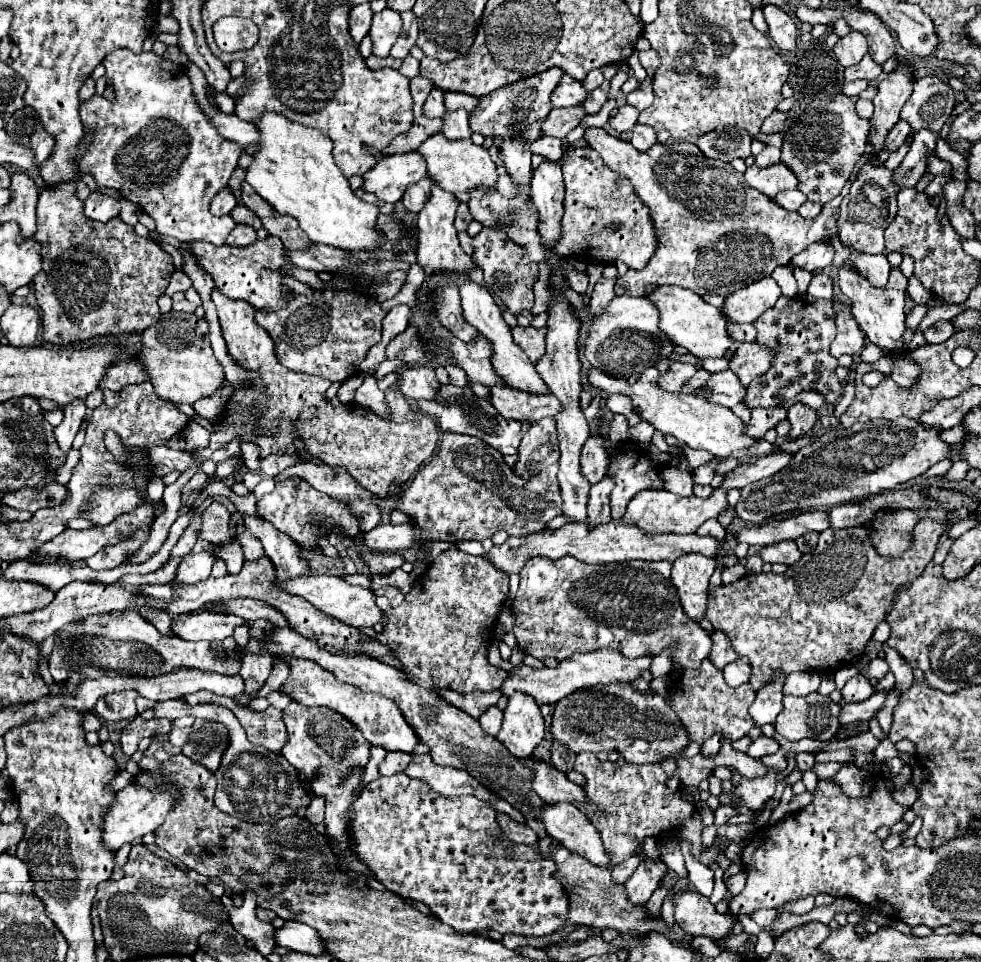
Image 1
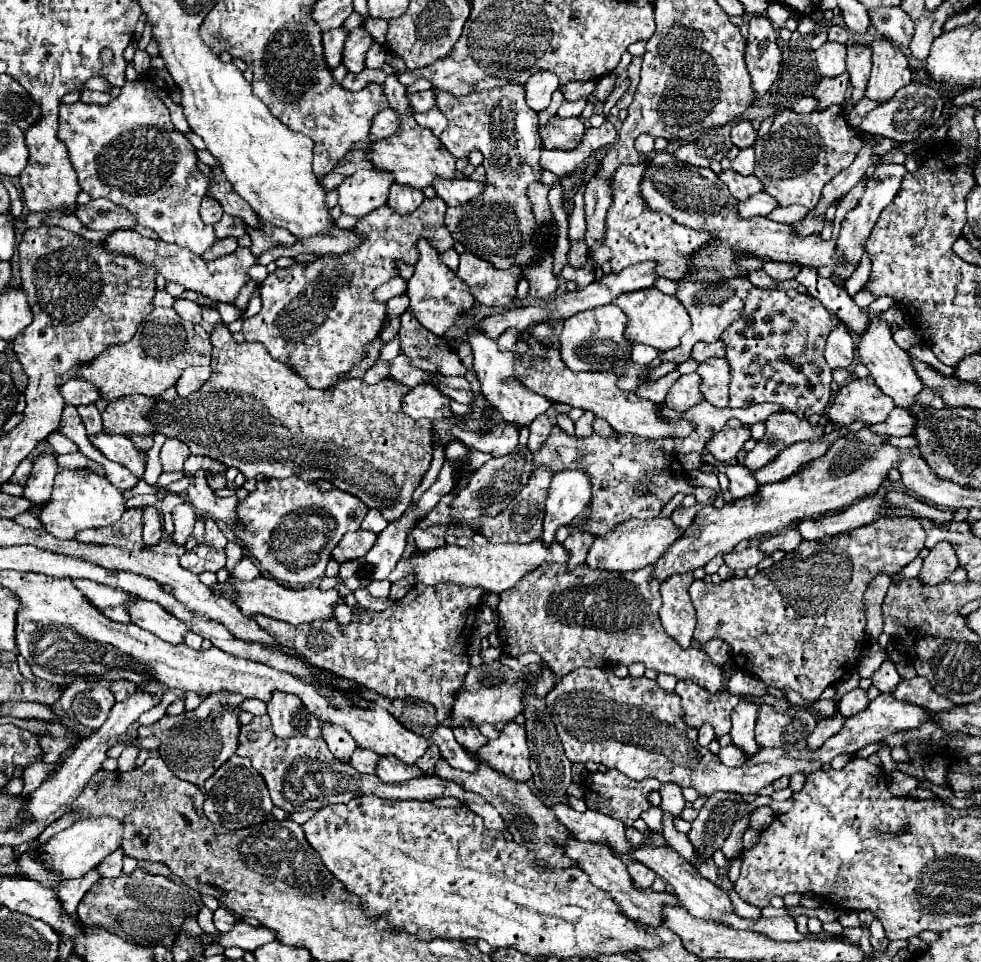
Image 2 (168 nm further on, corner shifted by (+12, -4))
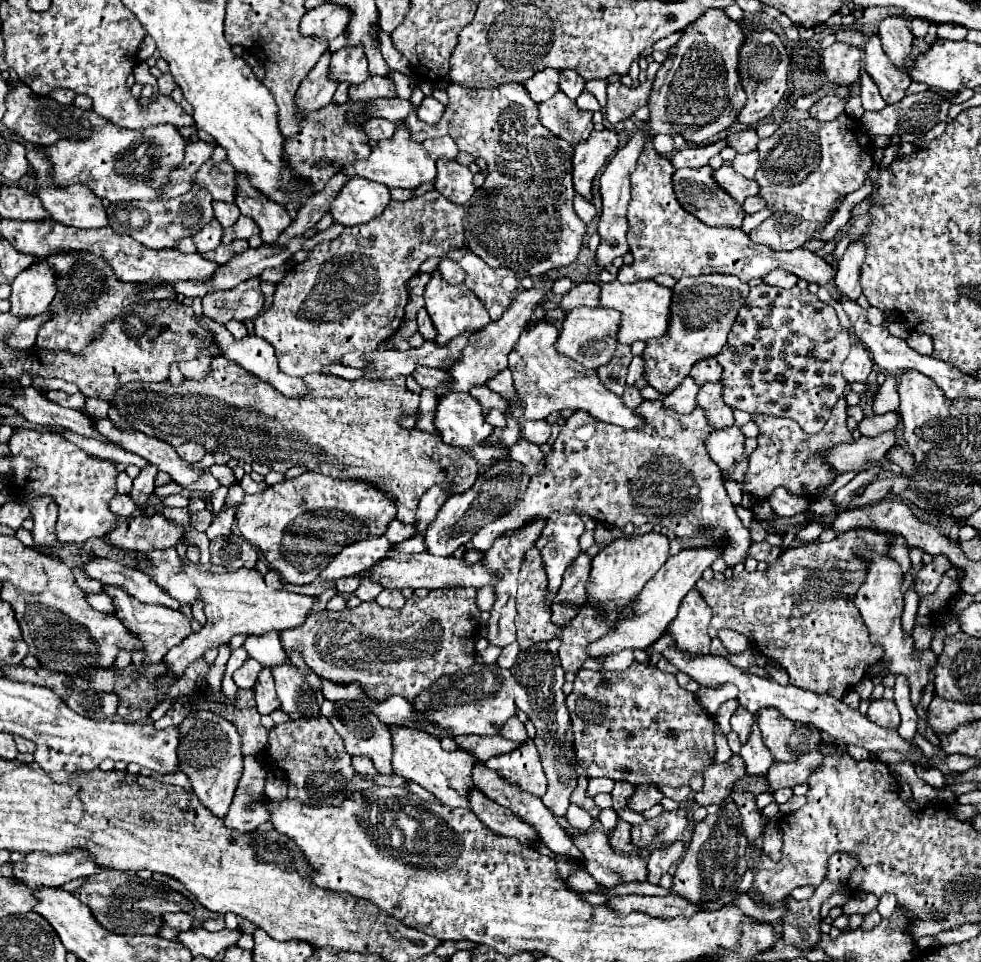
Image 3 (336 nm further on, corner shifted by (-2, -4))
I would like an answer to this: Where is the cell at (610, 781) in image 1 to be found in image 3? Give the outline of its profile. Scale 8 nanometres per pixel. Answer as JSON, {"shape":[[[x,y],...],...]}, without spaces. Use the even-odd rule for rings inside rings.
{"shape":[[[634,785],[634,793],[632,797],[628,799],[626,807],[630,811],[636,811],[636,813],[642,813],[646,809],[650,809],[652,805],[660,803],[664,799],[664,793],[654,787],[654,785]]]}

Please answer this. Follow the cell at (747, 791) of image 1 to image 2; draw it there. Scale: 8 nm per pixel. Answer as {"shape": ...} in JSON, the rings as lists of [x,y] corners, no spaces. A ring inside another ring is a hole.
{"shape":[[[714,793],[704,801],[688,831],[688,841],[694,845],[698,857],[708,859],[714,851],[722,849],[730,827],[744,815],[744,809],[746,803],[742,803],[738,793]]]}

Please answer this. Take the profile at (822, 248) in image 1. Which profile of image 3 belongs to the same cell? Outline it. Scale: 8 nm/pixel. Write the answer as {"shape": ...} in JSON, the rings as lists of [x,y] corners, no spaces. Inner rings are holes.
{"shape":[[[776,269],[776,271],[772,271],[770,275],[766,275],[764,281],[766,281],[768,285],[776,285],[776,287],[790,289],[790,287],[794,287],[794,285],[798,283],[798,277],[794,277],[792,273],[786,273],[786,271],[782,271],[782,269]]]}

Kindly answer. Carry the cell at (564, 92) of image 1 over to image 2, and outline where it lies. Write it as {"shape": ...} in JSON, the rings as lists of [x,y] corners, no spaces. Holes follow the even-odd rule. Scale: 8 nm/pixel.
{"shape":[[[538,71],[524,83],[526,105],[534,111],[544,111],[550,105],[550,97],[558,85],[558,77],[552,71]]]}

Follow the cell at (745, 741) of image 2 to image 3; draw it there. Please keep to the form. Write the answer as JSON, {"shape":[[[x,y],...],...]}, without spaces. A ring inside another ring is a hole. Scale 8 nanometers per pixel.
{"shape":[[[758,719],[752,725],[748,741],[742,745],[740,755],[746,763],[746,773],[748,775],[764,775],[770,769],[774,757],[770,755],[770,751],[766,749],[766,745],[762,741],[762,735],[760,735],[760,729],[758,729]]]}

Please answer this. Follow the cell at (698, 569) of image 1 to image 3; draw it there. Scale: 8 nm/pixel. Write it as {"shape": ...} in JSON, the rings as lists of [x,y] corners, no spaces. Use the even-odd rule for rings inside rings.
{"shape":[[[692,589],[678,609],[678,617],[670,623],[668,633],[674,637],[676,647],[692,655],[704,655],[710,649],[708,625],[712,619],[712,609],[706,605],[698,589]]]}

